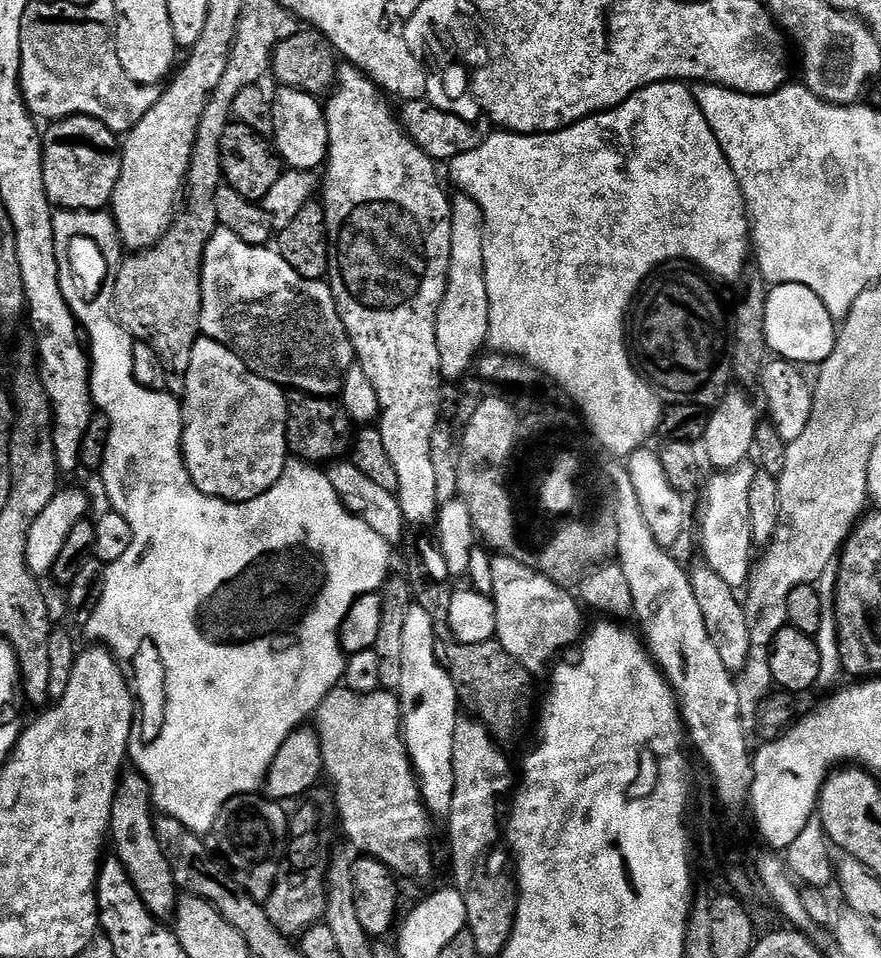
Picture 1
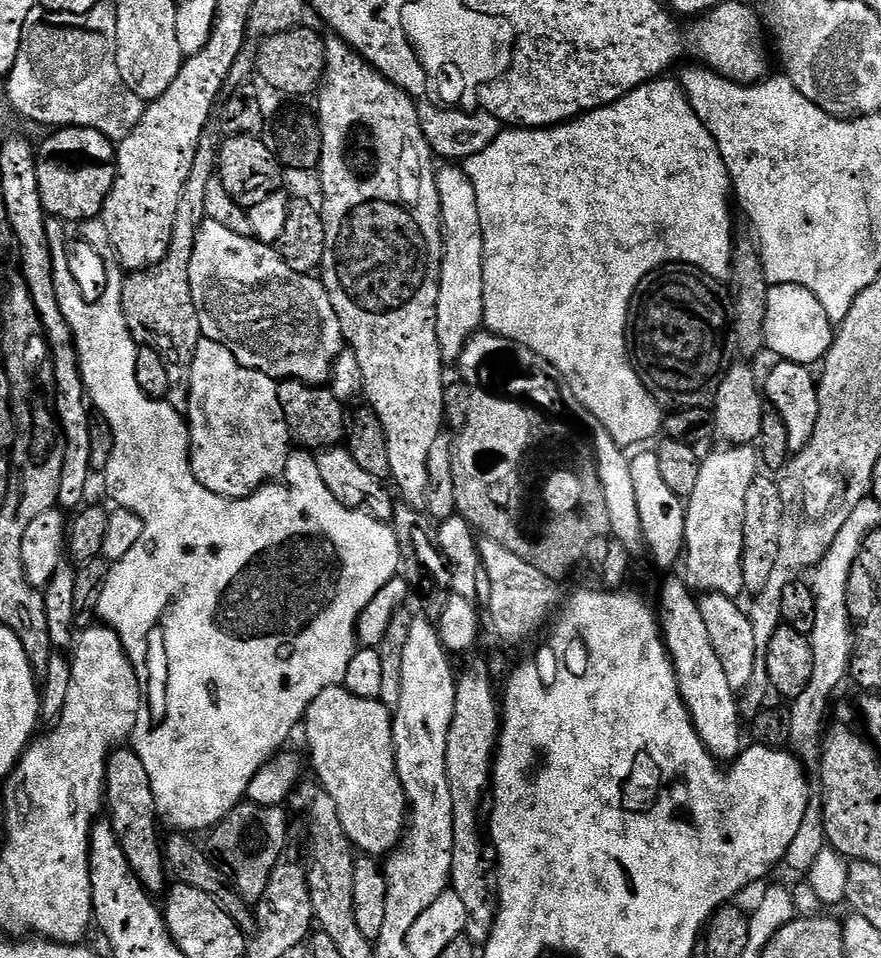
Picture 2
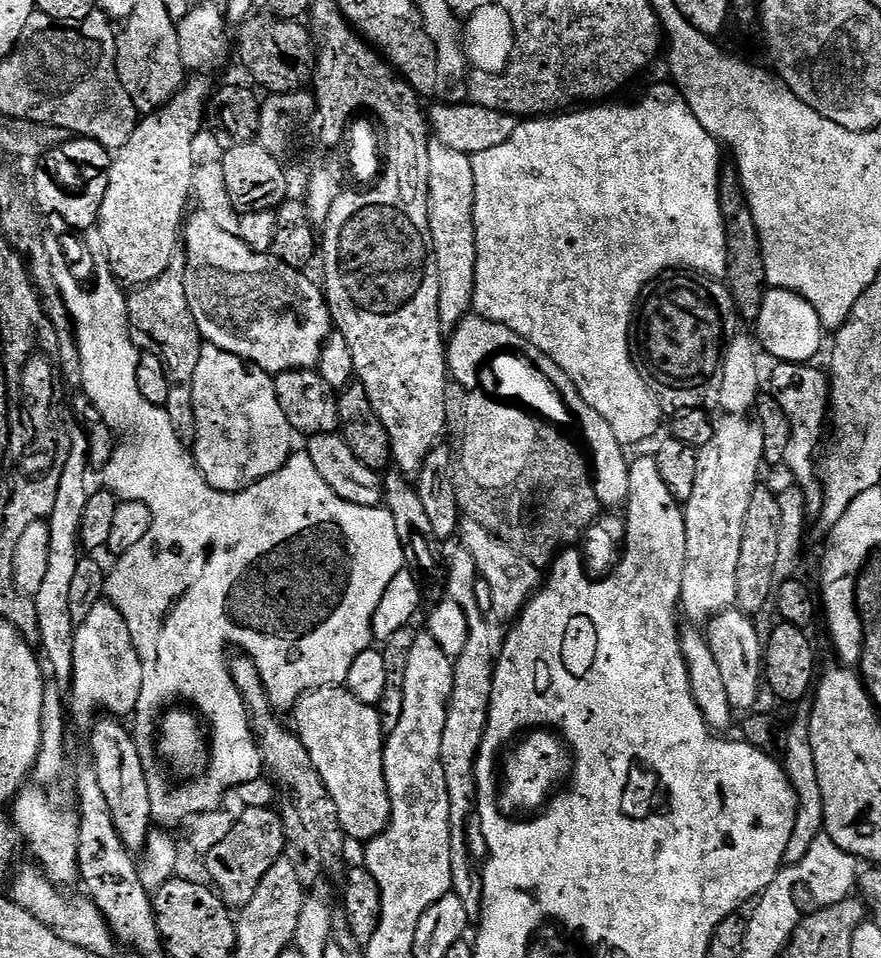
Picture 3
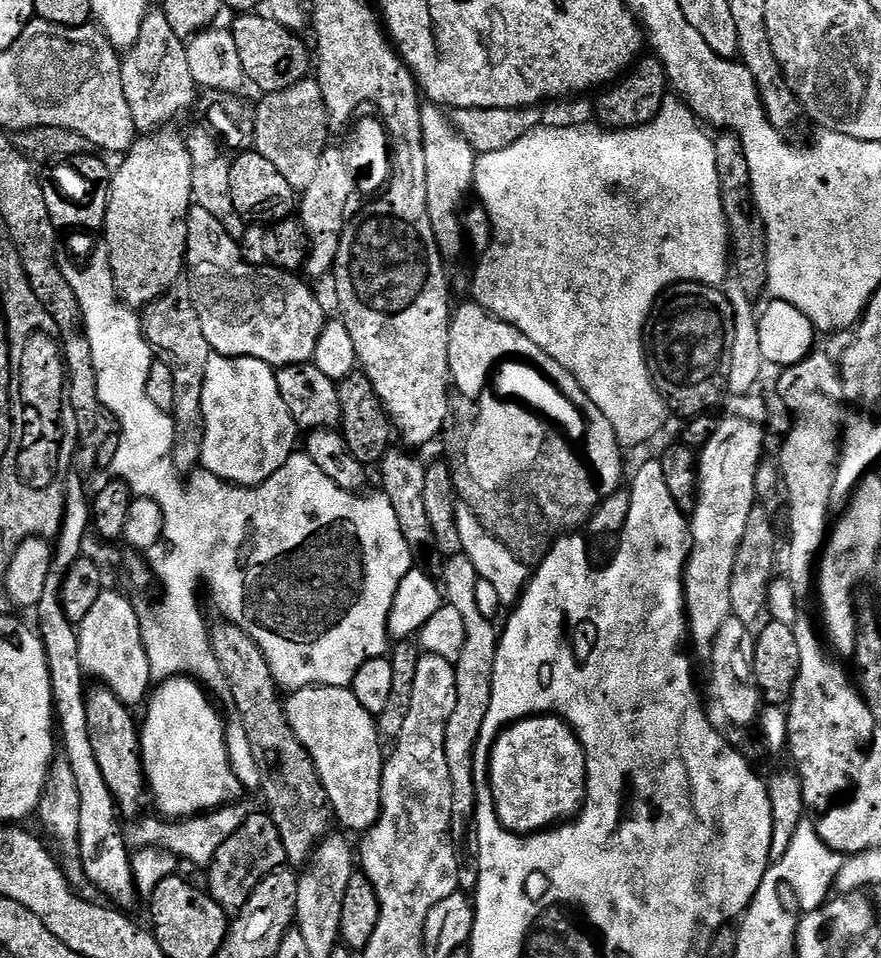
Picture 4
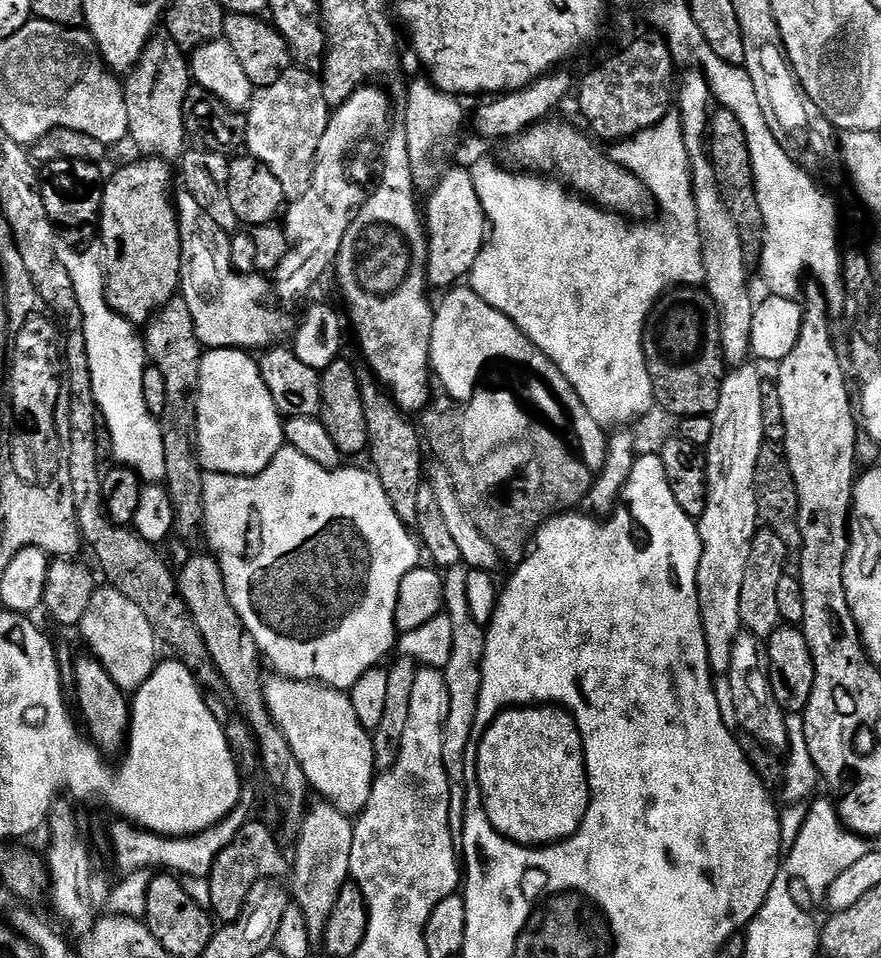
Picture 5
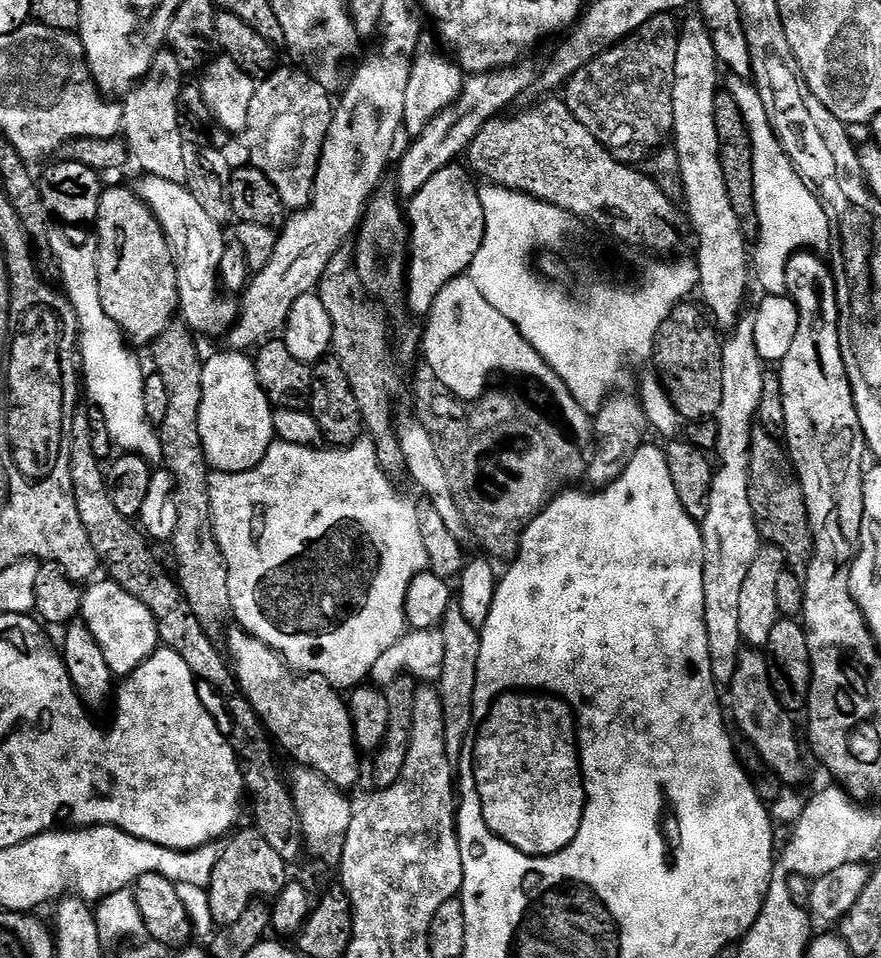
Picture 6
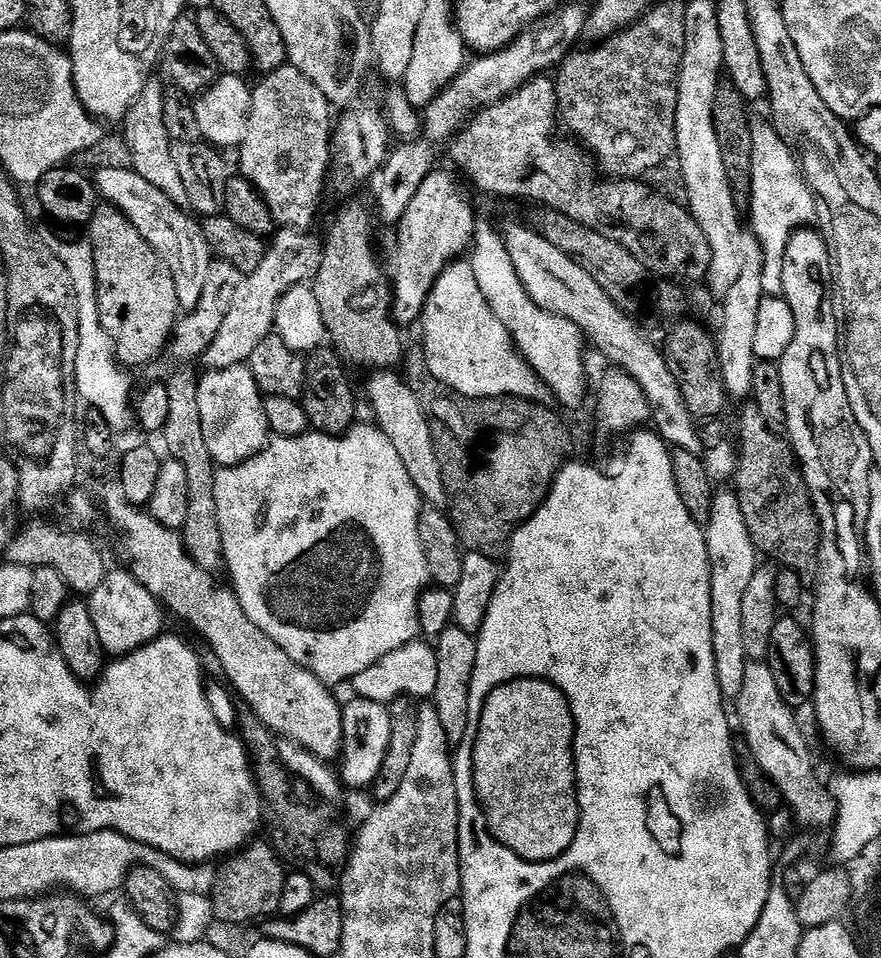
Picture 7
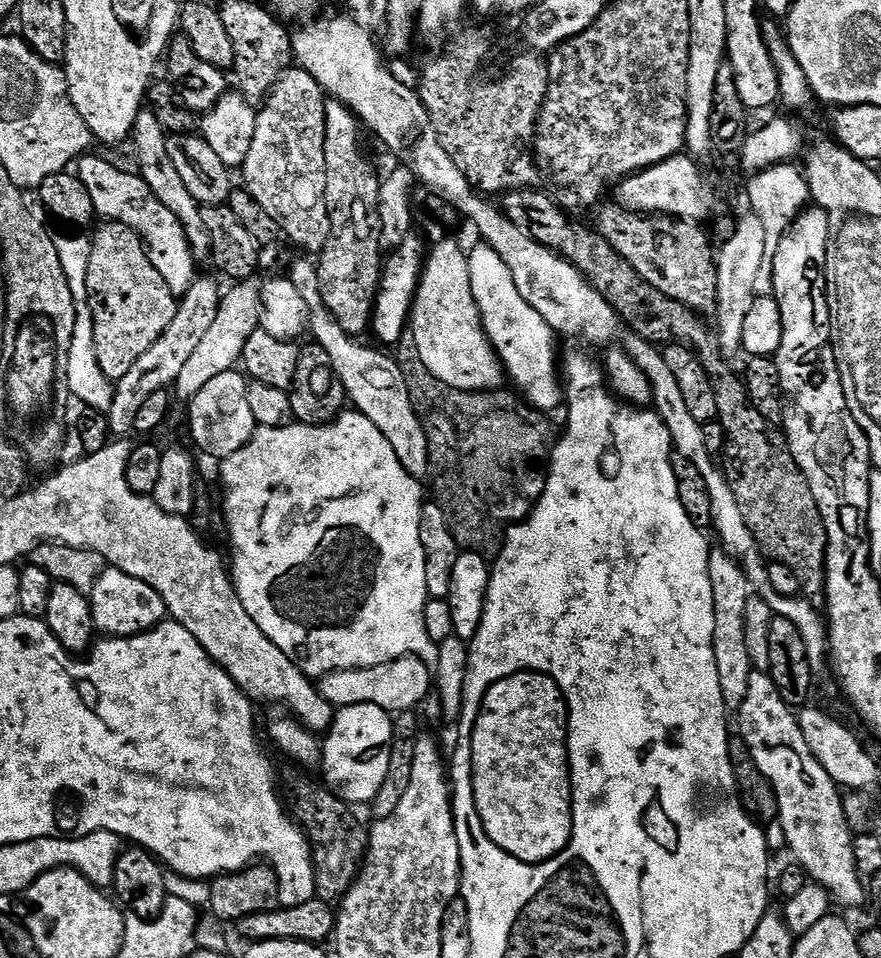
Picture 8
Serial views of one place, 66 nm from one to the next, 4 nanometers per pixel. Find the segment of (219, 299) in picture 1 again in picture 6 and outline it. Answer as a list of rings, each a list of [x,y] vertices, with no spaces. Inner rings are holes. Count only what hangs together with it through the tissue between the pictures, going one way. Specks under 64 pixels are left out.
[[[147,174],[139,178],[141,180],[134,184],[134,191],[142,203],[156,215],[156,221],[168,237],[168,245],[172,247],[172,256],[176,260],[180,295],[178,312],[183,323],[201,337],[223,337],[235,324],[238,313],[237,301],[222,295],[220,283],[220,263],[226,247],[225,229],[214,222],[210,214],[206,214],[205,208],[198,203],[198,198],[194,198],[194,194],[185,185],[166,182],[166,178]]]

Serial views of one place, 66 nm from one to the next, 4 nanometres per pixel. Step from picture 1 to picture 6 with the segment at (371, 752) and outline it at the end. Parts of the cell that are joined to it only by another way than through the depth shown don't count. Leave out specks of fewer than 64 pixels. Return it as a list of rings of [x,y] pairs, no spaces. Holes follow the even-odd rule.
[[[239,626],[233,627],[233,629],[232,633],[230,633],[231,631],[227,633],[229,636],[226,652],[234,665],[236,681],[240,685],[241,692],[250,702],[250,706],[254,706],[254,710],[262,718],[273,741],[281,749],[284,747],[296,759],[297,765],[313,768],[318,774],[322,774],[322,778],[329,780],[335,788],[349,790],[348,788],[354,787],[360,780],[362,752],[356,743],[354,716],[345,697],[343,700],[340,697],[343,695],[333,688],[326,678],[315,674],[301,674],[289,668],[273,648],[268,648],[262,641],[254,638]]]

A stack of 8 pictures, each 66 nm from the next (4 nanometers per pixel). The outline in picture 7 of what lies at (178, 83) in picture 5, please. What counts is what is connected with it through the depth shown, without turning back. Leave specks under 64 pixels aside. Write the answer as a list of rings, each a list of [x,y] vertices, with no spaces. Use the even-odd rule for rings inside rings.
[[[159,79],[149,80],[142,94],[130,106],[130,110],[122,121],[122,135],[126,146],[130,146],[130,158],[132,159],[132,171],[136,172],[150,186],[158,186],[162,194],[166,194],[175,204],[184,206],[188,204],[186,186],[178,174],[178,162],[174,162],[172,146],[174,141],[166,130],[166,102],[164,101],[165,85],[160,85]]]

